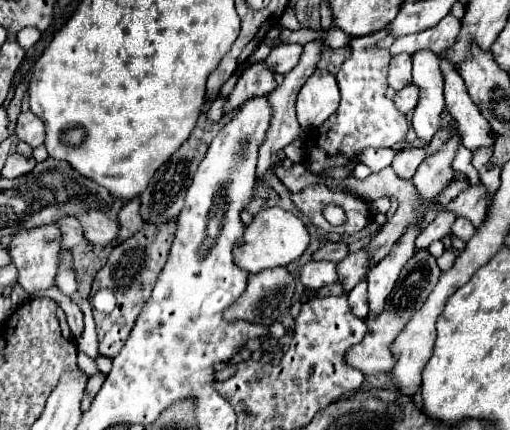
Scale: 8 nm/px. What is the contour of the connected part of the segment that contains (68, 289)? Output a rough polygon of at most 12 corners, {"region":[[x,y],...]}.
{"region":[[67,250],[67,272],[59,274],[57,288],[71,296],[77,292],[71,252]]}

